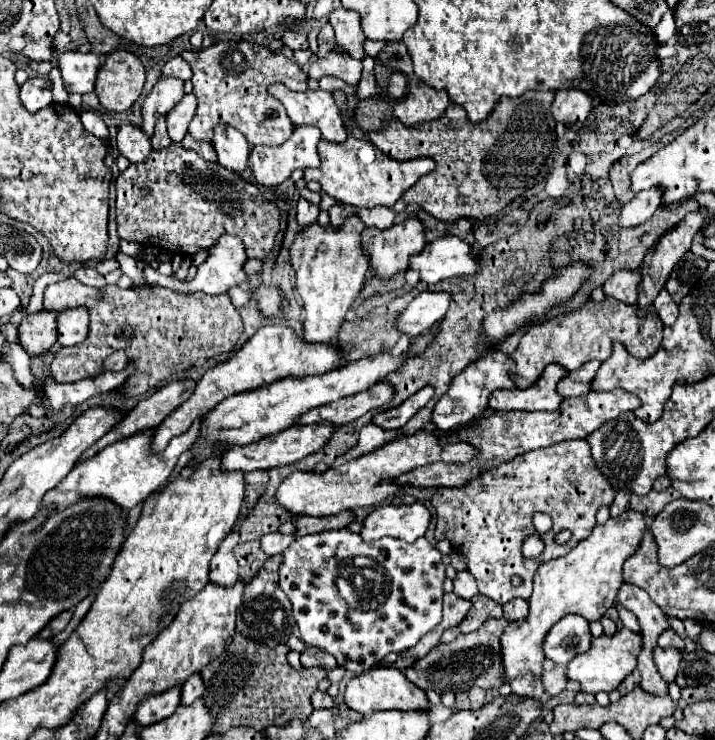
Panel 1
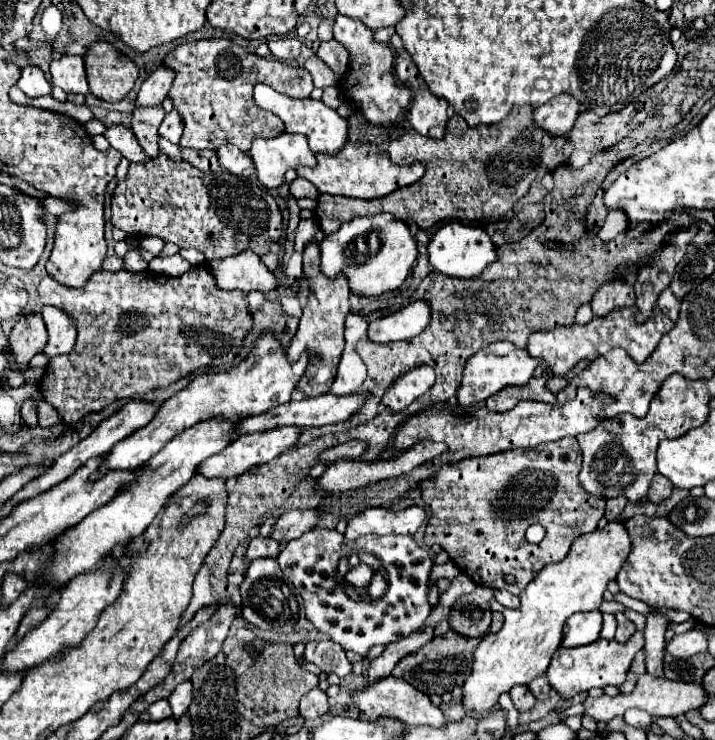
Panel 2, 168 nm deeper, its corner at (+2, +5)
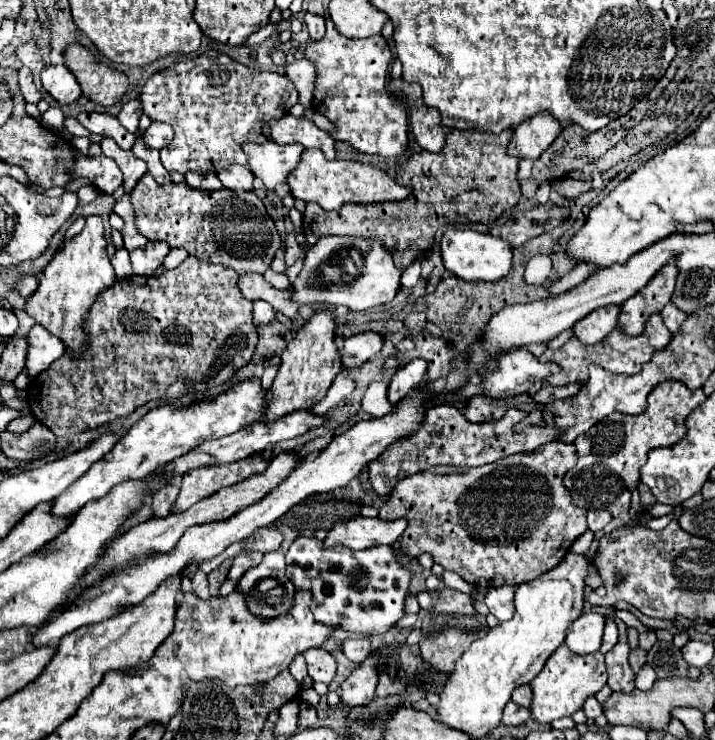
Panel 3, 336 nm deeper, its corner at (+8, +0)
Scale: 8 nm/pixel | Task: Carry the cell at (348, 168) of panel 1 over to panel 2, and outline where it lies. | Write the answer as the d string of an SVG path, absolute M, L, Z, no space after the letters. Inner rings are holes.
M347 143L341 153L337 155L321 155L317 153L317 165L313 169L299 167L297 175L311 181L319 193L329 195L345 195L345 197L357 197L357 199L379 199L385 197L401 187L417 183L423 173L425 165L409 165L399 167L395 165L385 151L379 151L377 145L361 145L361 143Z

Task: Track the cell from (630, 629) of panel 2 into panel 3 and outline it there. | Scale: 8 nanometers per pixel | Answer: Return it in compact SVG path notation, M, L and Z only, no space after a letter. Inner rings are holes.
M615 618L615 624L619 628L619 640L617 644L605 654L607 672L609 672L609 686L613 692L631 692L635 688L635 674L631 672L631 666L627 662L629 646L627 646L627 624L619 618Z

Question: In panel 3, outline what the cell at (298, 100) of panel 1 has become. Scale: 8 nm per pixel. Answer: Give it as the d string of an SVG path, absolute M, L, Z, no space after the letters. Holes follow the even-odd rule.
M285 114L269 122L271 138L279 144L301 144L303 148L319 148L327 160L335 160L335 140L319 130L313 120L305 116Z

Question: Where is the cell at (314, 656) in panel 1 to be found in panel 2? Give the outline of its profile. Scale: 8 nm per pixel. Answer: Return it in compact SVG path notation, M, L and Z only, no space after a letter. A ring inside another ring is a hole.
M321 639L321 641L309 641L305 647L305 657L307 661L315 663L323 673L335 673L341 679L351 673L351 663L345 657L345 651L339 643L331 639Z

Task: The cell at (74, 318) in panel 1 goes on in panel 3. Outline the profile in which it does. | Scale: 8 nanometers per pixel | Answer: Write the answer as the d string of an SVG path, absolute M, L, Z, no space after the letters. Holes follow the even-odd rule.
M35 324L27 334L29 354L27 354L27 370L31 376L39 376L51 362L59 360L65 352L65 344L61 338L51 334L45 326Z

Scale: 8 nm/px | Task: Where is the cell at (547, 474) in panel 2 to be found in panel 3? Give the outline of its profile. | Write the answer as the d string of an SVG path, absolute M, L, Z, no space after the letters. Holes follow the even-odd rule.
M557 440L541 446L541 450L535 450L533 454L513 454L481 468L429 468L397 482L379 516L383 520L405 518L409 522L405 534L393 544L397 552L403 550L409 558L429 552L437 564L459 574L477 588L519 586L555 568L569 552L571 544L587 532L587 510L575 506L569 490L563 486L563 476L575 462L575 446Z

